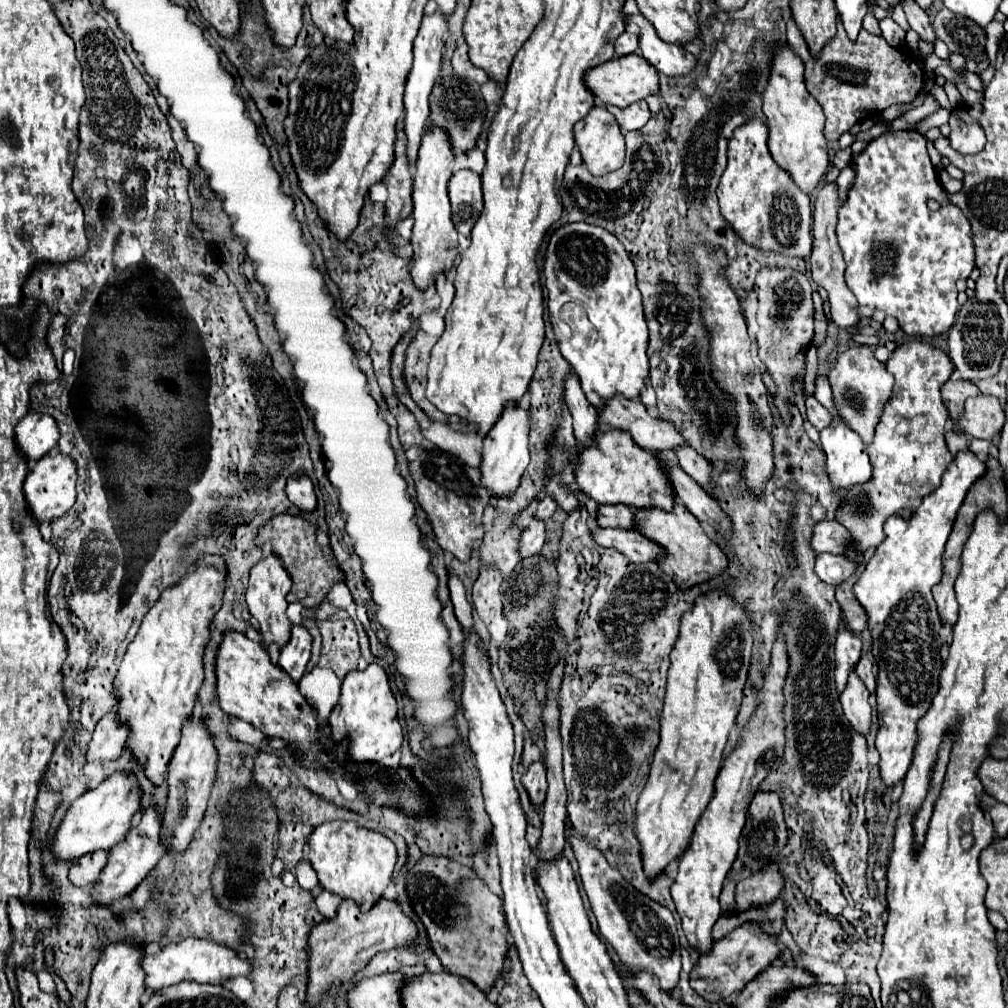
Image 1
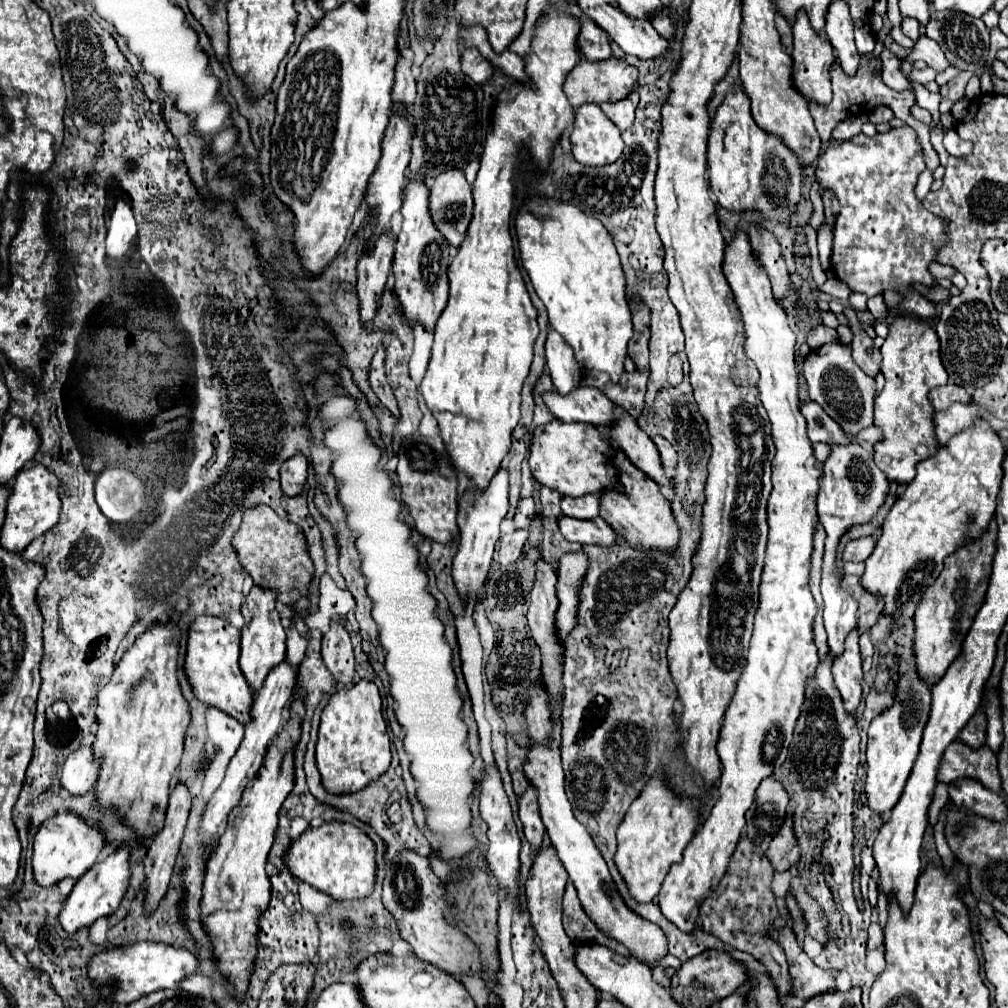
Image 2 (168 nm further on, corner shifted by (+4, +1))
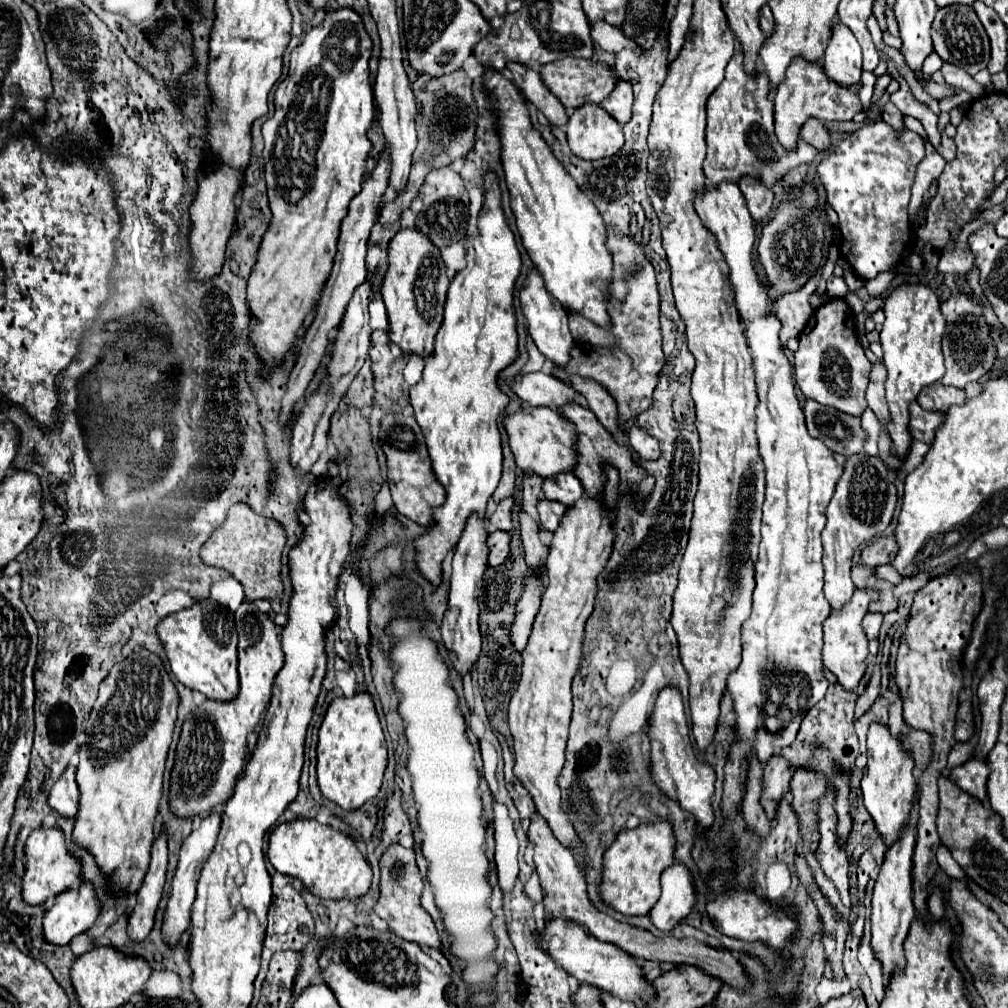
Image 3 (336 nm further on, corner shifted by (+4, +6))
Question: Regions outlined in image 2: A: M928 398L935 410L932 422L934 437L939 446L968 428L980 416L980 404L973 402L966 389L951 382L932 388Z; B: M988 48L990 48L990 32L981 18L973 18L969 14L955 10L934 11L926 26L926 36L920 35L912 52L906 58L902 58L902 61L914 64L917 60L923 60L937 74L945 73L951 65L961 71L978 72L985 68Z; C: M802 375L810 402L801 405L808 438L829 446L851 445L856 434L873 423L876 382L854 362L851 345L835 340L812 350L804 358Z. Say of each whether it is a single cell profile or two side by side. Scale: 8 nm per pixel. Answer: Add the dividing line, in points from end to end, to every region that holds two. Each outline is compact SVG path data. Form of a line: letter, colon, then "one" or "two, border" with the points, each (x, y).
A: two, border (972, 402), (963, 404), (955, 401), (945, 409), (935, 411)
B: two, border (925, 36), (930, 37), (936, 43), (950, 65)
C: two, border (810, 401), (815, 401), (837, 421), (852, 440)

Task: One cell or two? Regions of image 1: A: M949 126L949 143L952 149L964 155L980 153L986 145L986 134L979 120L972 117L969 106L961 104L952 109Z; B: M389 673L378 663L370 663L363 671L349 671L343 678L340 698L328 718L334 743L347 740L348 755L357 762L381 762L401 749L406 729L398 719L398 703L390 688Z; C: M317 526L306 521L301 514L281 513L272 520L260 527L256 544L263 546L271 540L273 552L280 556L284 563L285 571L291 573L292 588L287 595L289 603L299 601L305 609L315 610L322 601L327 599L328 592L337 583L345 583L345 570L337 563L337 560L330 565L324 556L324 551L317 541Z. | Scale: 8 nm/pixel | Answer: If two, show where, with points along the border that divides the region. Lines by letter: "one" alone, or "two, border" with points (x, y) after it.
A: one
B: one
C: one

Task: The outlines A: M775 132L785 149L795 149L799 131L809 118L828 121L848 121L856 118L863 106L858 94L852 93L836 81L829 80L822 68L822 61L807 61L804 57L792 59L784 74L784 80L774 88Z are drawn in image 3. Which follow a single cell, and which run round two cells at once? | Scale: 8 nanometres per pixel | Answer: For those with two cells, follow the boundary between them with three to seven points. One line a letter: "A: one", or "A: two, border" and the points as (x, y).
A: one

